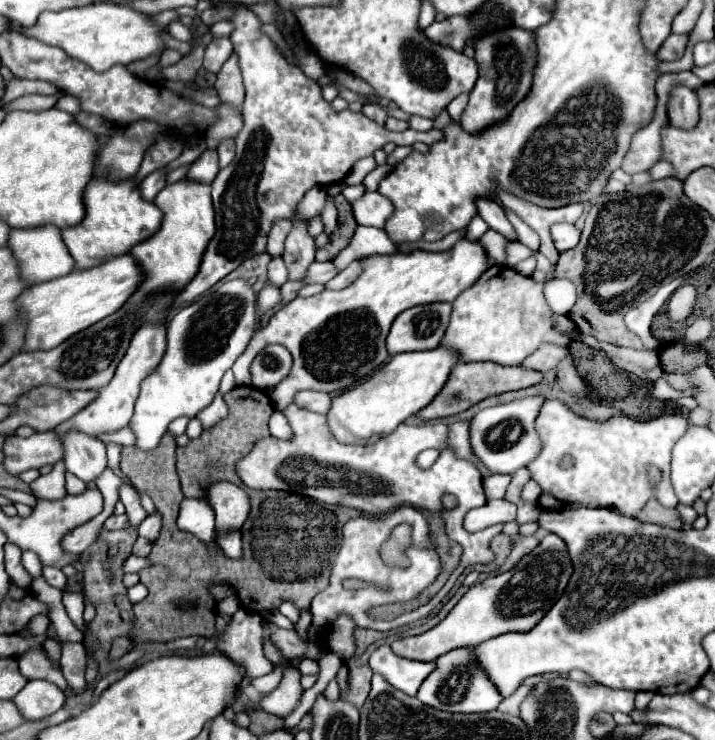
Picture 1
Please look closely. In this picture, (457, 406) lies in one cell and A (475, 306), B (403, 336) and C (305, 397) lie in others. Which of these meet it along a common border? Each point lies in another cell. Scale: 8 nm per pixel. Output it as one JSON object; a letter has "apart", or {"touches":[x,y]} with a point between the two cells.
{"A":{"touches":[490,361]},"B":"apart","C":"apart"}

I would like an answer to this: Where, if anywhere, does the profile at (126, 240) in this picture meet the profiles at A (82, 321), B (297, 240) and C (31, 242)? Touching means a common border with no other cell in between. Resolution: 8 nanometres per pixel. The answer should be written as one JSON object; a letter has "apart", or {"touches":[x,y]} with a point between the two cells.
{"A":{"touches":[101,263]},"B":"apart","C":{"touches":[68,248]}}

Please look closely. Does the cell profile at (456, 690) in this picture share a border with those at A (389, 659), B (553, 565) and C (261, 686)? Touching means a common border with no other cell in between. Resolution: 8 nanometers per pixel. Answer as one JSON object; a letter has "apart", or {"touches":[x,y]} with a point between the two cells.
{"A":{"touches":[426,678]},"B":{"touches":[453,649]},"C":"apart"}

